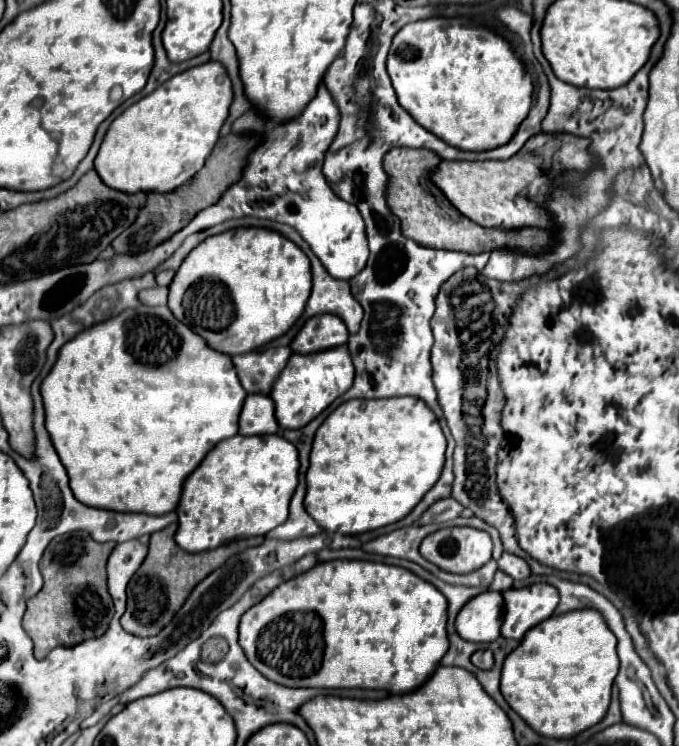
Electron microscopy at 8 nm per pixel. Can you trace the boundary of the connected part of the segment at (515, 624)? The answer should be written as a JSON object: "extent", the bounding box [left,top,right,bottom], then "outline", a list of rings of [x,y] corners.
{"extent":[501,582,557,640],"outline":[[[537,582],[525,588],[503,590],[503,624],[501,636],[521,640],[523,634],[547,616],[553,616],[557,608],[557,588]]]}

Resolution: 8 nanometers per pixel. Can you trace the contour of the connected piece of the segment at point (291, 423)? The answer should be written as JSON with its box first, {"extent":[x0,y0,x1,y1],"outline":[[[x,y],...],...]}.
{"extent":[271,344,355,428],"outline":[[[347,344],[339,348],[329,348],[325,352],[313,352],[313,354],[293,354],[289,358],[289,364],[281,370],[281,376],[277,376],[271,398],[275,402],[275,418],[279,428],[303,428],[309,424],[315,416],[319,416],[335,398],[339,398],[343,392],[353,386],[355,368],[347,350]]]}

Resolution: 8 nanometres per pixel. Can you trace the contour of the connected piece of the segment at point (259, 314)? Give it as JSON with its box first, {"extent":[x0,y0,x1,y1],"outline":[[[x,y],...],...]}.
{"extent":[169,228,311,356],"outline":[[[235,228],[205,238],[195,246],[169,284],[169,310],[205,342],[229,356],[251,352],[285,334],[303,314],[311,288],[309,258],[299,246],[267,228]]]}

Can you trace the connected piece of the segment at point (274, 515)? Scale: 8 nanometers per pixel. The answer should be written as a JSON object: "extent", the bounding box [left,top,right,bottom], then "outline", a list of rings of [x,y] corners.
{"extent":[175,434,297,552],"outline":[[[279,434],[241,436],[221,440],[183,482],[177,506],[179,528],[175,542],[185,552],[203,552],[233,538],[265,536],[289,514],[289,496],[297,488],[297,448]]]}

